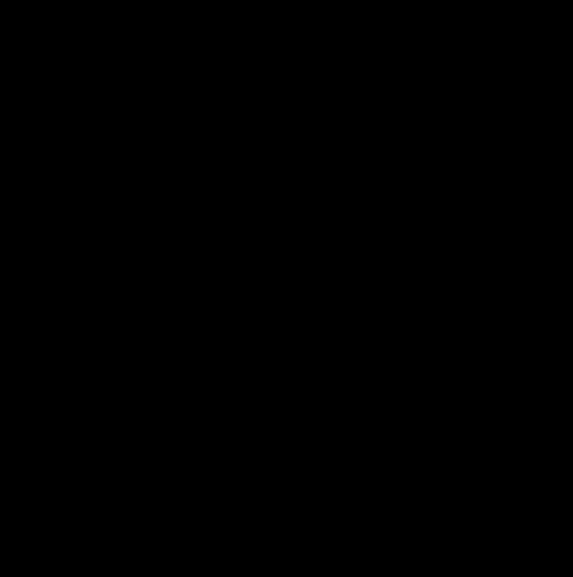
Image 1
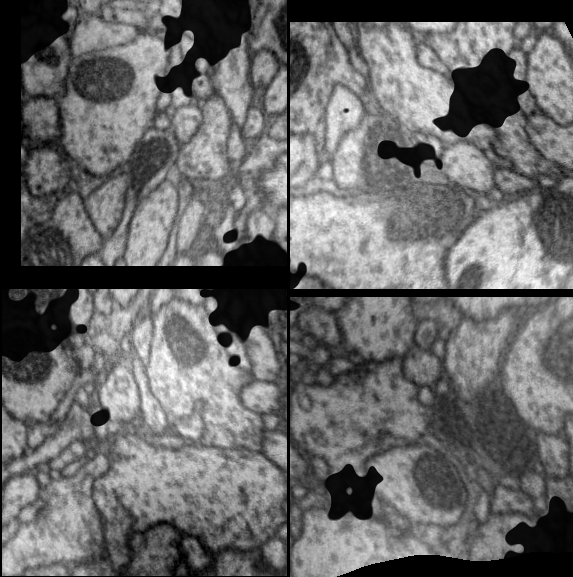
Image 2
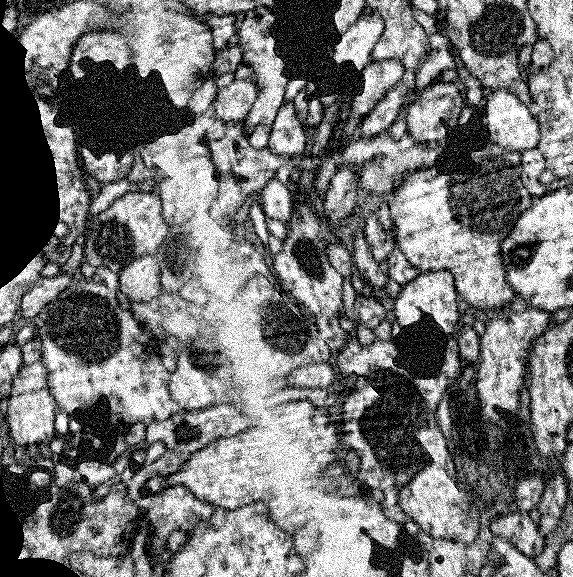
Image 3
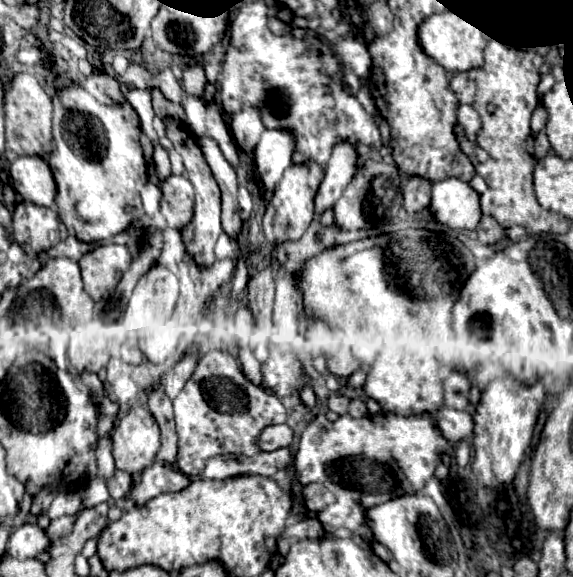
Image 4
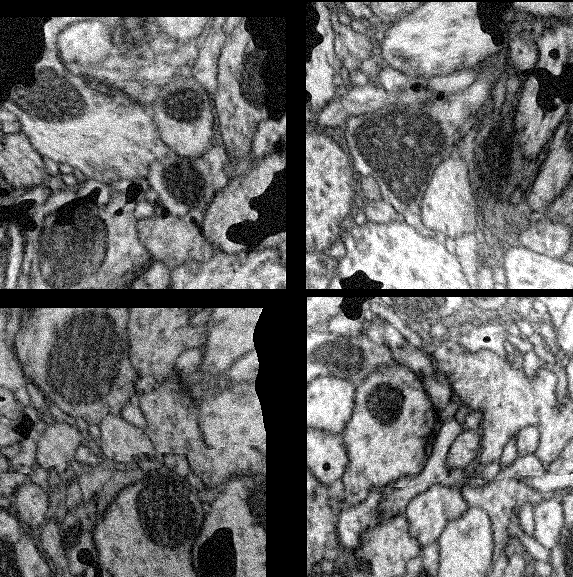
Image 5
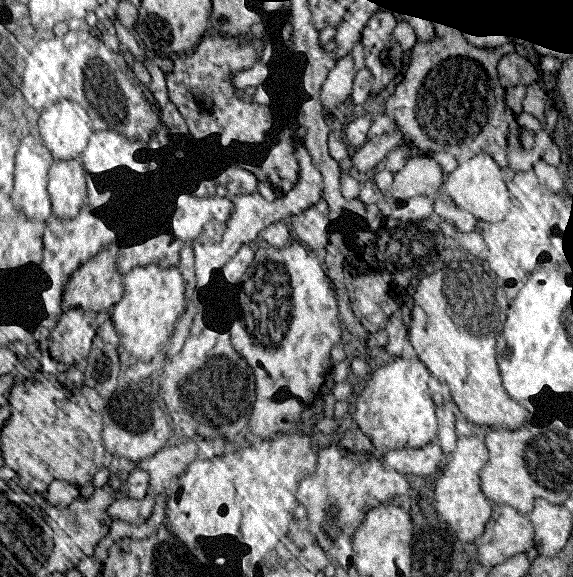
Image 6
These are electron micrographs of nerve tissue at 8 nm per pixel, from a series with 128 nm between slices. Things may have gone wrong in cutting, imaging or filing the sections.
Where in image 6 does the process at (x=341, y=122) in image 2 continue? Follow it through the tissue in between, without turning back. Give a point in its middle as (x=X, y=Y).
(x=252, y=213)

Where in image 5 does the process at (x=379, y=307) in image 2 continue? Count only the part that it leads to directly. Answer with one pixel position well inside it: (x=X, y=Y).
(x=444, y=35)

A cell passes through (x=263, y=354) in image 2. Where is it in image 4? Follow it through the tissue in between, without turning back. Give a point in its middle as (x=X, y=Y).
(x=280, y=371)

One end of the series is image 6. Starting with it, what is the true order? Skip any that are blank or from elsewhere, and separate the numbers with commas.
6, 5, 3, 4, 2

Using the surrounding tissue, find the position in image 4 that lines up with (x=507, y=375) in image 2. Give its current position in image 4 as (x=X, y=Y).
(x=535, y=454)

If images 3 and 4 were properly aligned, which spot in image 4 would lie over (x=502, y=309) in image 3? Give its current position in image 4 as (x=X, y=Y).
(x=499, y=385)

